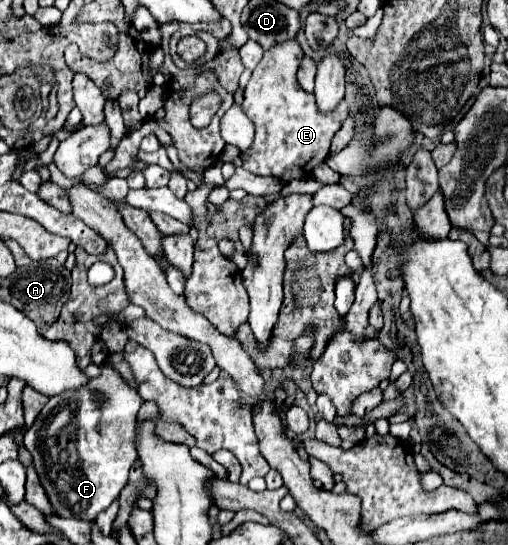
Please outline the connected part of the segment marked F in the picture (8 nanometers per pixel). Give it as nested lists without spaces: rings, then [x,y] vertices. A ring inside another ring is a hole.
[[[100,367],[102,375],[90,379],[86,387],[52,397],[38,413],[32,427],[26,429],[22,439],[24,447],[32,455],[40,483],[58,517],[88,521],[96,519],[100,511],[118,499],[136,461],[132,443],[134,423],[144,401],[112,367]],[[92,391],[98,391],[106,401],[96,403]],[[62,411],[70,411],[64,425],[60,419]]]

